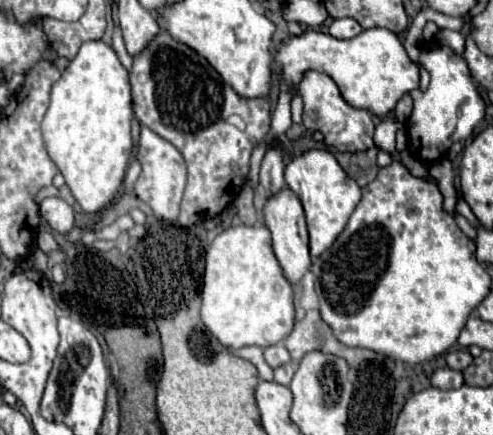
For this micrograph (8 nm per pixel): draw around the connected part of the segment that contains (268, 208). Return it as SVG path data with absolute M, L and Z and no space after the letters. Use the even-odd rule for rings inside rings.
M288 187L280 189L280 193L276 193L276 195L266 199L264 221L266 221L266 227L272 233L272 245L274 245L276 259L278 259L286 279L296 285L302 279L302 275L308 271L308 267L310 267L308 231L306 231L306 219L304 219L304 211L302 211L300 199Z

